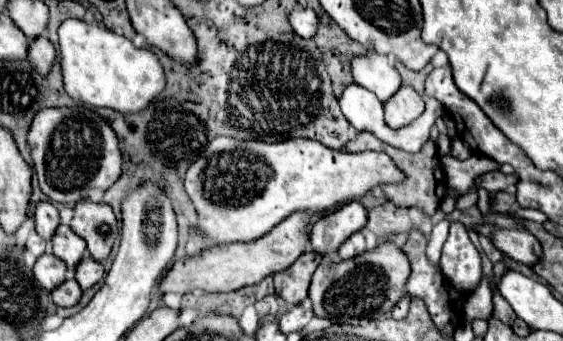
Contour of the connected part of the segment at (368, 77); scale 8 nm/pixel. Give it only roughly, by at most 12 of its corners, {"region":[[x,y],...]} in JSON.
{"region":[[366,52],[350,62],[354,82],[386,102],[400,88],[390,58]]}

